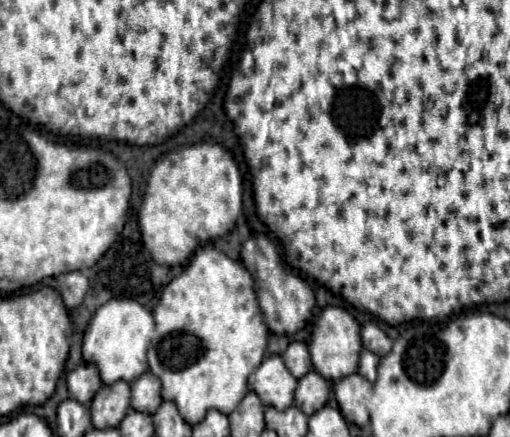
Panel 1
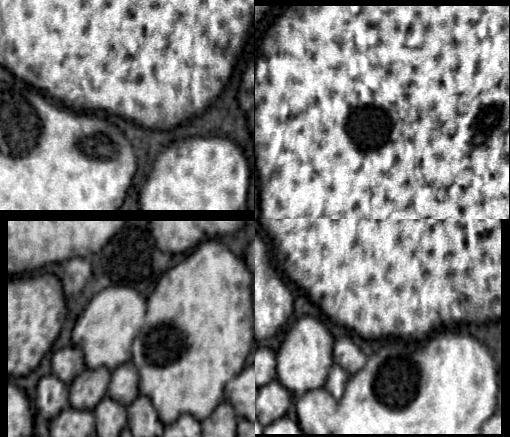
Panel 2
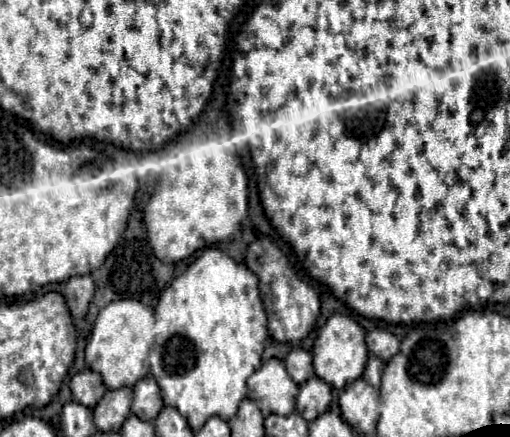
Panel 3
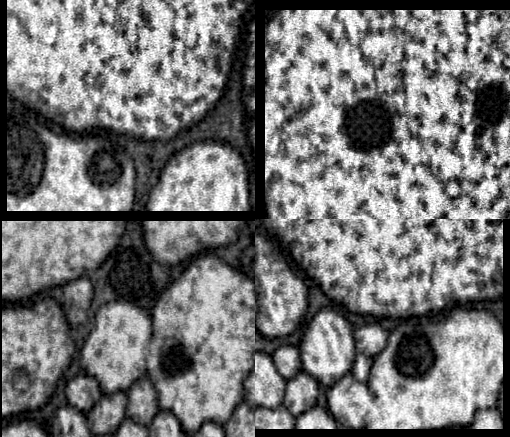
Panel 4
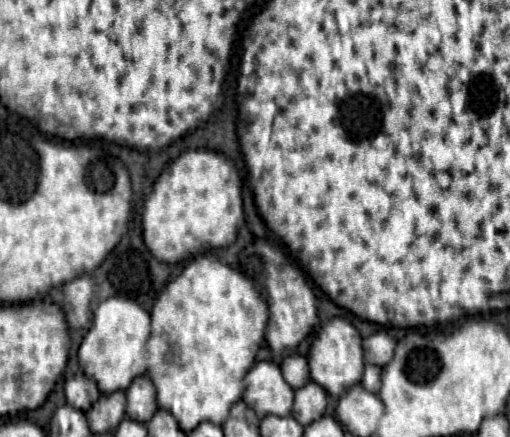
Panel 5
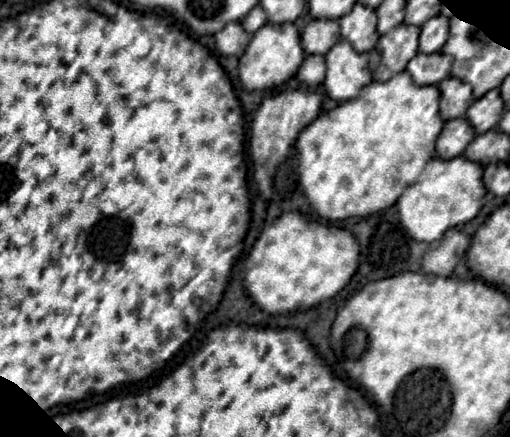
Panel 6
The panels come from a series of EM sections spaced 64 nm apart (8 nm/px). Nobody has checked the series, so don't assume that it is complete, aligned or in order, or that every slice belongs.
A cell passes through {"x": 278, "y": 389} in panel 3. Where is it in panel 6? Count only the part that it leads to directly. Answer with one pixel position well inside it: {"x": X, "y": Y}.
{"x": 347, "y": 73}

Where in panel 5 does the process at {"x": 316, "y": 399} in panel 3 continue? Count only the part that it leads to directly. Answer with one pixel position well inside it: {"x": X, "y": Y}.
{"x": 310, "y": 404}

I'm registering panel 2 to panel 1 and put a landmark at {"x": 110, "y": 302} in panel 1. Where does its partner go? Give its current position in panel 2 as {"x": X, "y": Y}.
{"x": 108, "y": 289}

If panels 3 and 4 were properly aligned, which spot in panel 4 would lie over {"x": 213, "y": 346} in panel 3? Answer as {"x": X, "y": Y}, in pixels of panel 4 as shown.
{"x": 208, "y": 349}

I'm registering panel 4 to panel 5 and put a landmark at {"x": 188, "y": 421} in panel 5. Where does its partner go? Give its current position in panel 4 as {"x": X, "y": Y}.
{"x": 190, "y": 423}

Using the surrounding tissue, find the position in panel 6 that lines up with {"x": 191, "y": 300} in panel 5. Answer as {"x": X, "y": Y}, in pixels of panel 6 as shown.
{"x": 355, "y": 190}

